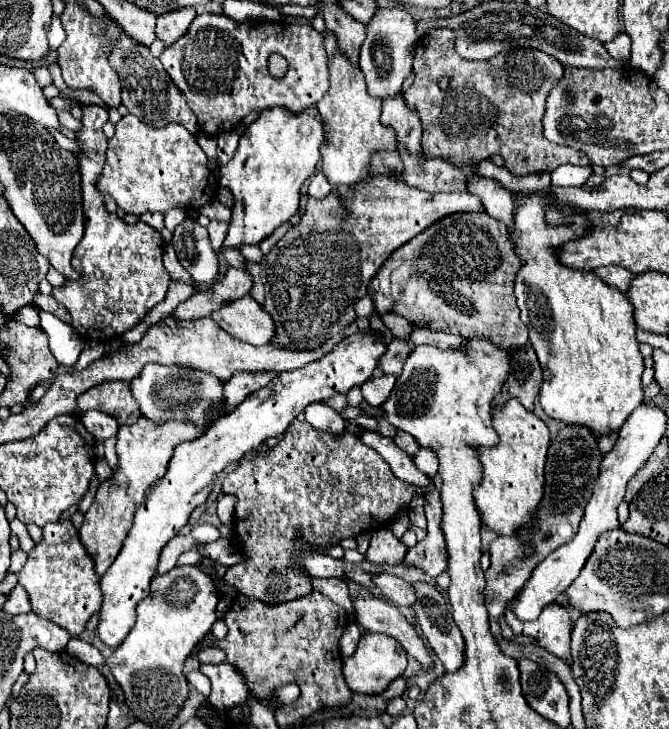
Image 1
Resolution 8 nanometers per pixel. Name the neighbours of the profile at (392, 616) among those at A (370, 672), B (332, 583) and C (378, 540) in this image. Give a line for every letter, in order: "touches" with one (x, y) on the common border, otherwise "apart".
A: touches (390, 636)
B: touches (349, 593)
C: apart

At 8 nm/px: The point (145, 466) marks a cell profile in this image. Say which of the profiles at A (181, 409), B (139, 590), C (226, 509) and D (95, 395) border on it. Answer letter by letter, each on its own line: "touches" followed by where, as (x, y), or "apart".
A: touches (173, 421)
B: touches (144, 499)
C: apart
D: touches (131, 422)

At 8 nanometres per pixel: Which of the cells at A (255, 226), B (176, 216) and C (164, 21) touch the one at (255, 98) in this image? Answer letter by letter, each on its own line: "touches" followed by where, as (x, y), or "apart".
A: touches (288, 109)
B: apart
C: touches (183, 34)

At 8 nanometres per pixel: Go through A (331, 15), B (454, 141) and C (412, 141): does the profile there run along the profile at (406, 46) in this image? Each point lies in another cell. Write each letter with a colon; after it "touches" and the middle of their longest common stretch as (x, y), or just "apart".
A: touches (362, 44)
B: touches (414, 53)
C: touches (391, 97)

